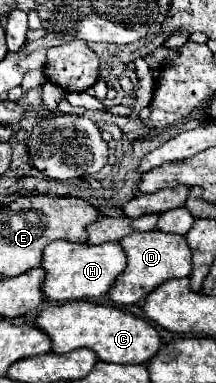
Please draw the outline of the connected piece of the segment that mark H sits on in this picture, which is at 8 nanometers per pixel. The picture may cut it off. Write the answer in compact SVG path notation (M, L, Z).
M55 241L43 251L43 269L47 273L43 281L43 293L51 301L79 301L101 297L107 295L115 283L115 277L123 273L123 267L127 267L127 255L115 241L103 245Z

